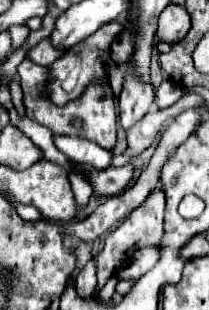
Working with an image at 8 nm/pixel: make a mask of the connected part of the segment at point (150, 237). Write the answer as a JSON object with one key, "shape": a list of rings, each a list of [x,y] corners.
{"shape":[[[156,187],[148,199],[138,207],[134,209],[126,219],[124,223],[114,229],[106,241],[104,241],[104,249],[94,257],[96,261],[96,271],[98,271],[98,289],[96,293],[104,287],[104,283],[108,281],[110,275],[114,275],[130,257],[136,249],[140,247],[146,247],[146,245],[156,245],[162,241],[162,235],[164,235],[164,207],[166,207],[166,199],[164,199],[164,189],[162,187]]]}

